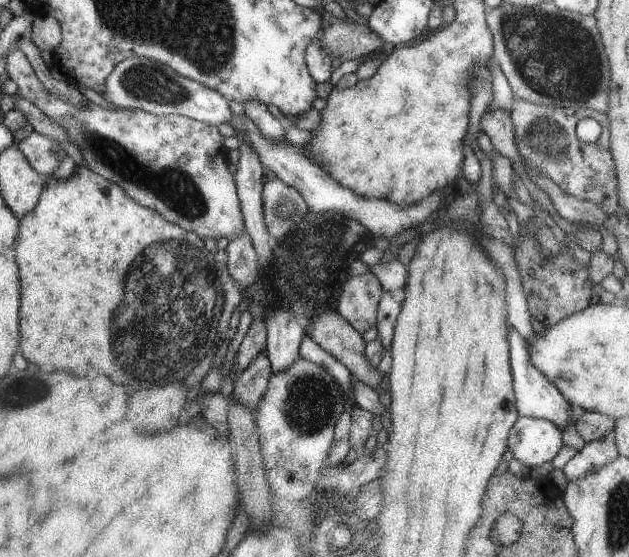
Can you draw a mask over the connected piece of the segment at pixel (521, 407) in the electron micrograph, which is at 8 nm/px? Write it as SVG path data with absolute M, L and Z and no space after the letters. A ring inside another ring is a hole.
M513 327L509 330L510 363L513 376L513 389L515 392L515 409L521 416L541 418L557 425L557 429L563 433L563 429L576 420L578 411L565 401L565 397L559 393L559 389L531 363L531 357L527 353L525 339Z

